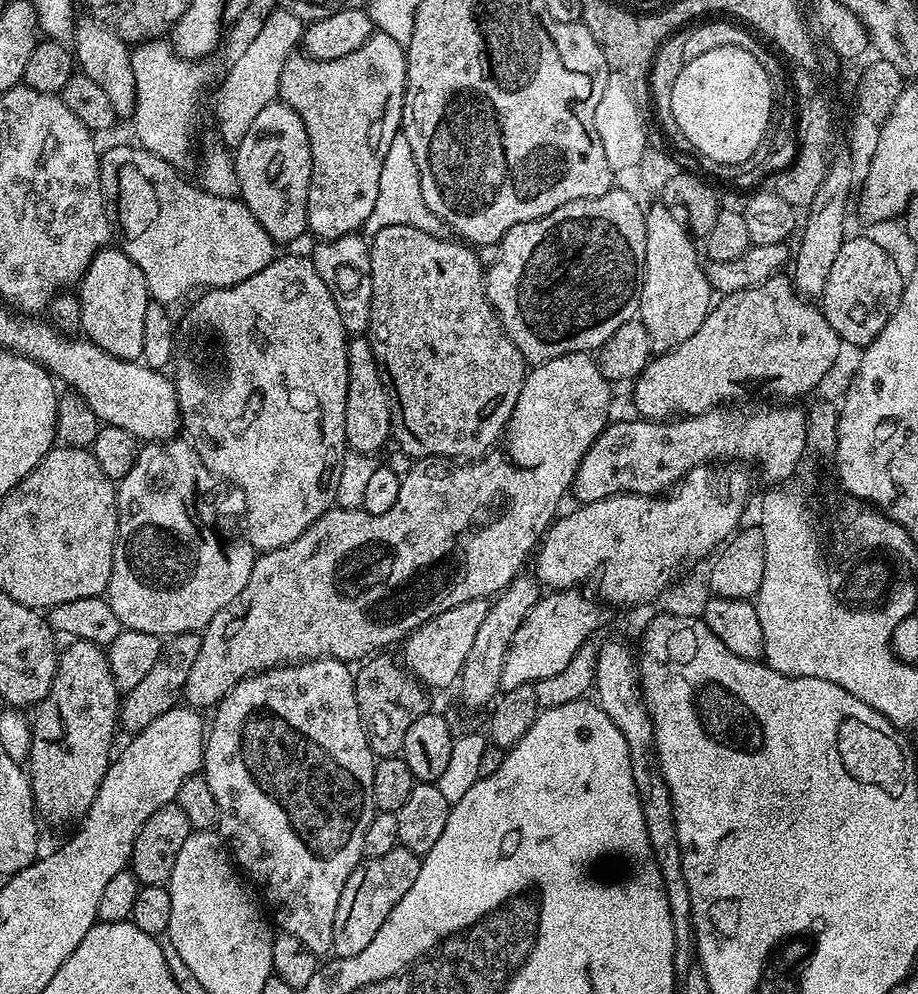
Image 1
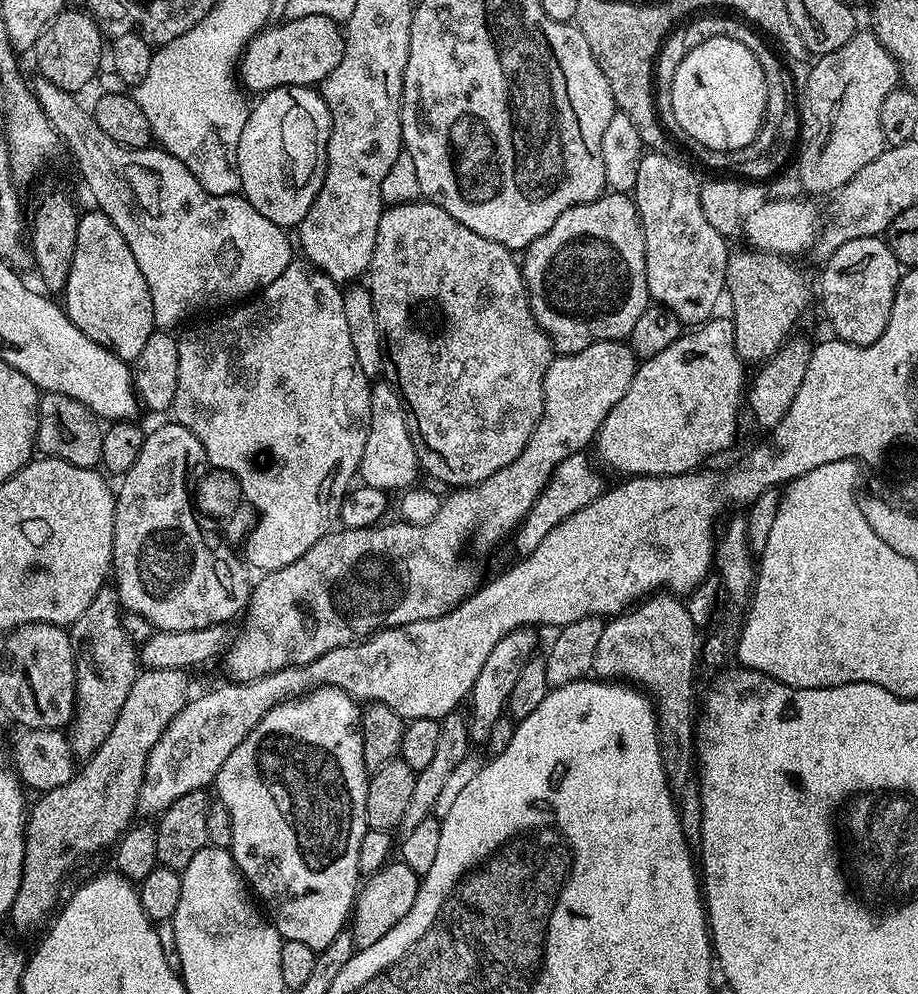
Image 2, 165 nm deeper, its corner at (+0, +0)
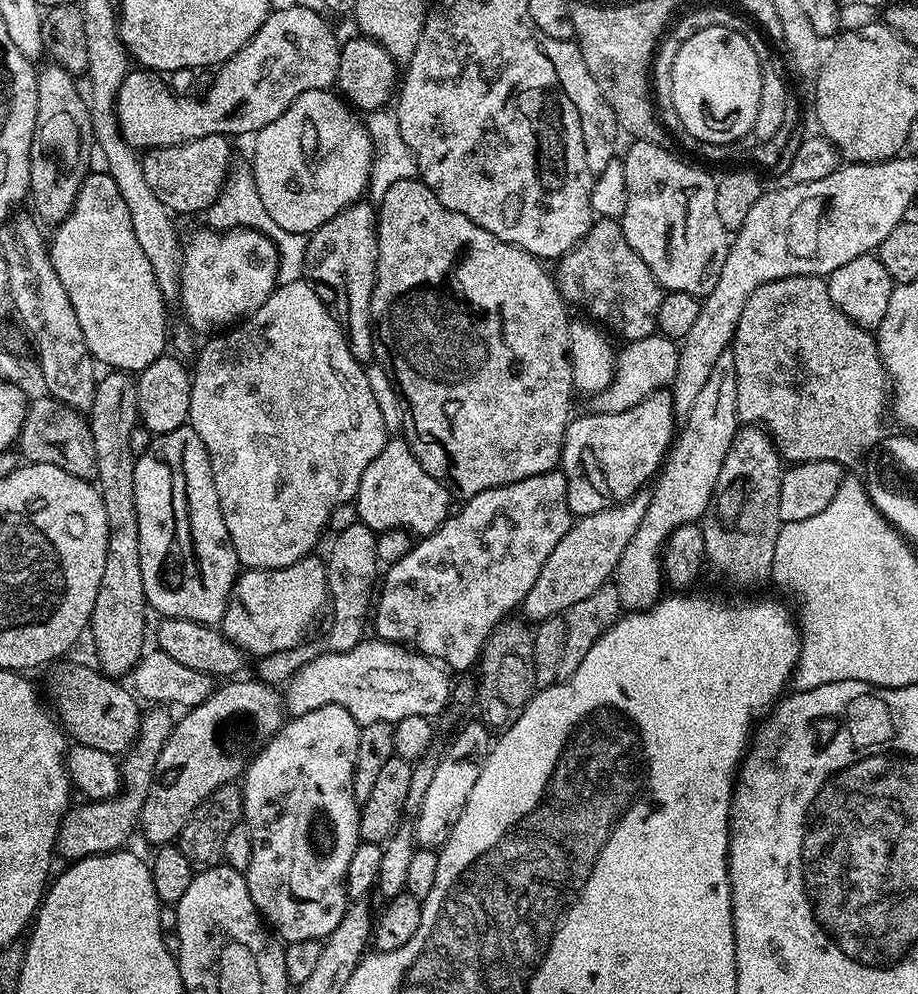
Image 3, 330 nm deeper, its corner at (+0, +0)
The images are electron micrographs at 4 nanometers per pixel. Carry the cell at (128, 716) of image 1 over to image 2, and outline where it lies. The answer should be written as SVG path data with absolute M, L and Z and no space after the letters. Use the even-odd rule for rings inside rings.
M150 668L141 671L134 686L130 686L126 702L122 702L122 710L118 710L114 730L106 734L106 742L96 748L96 753L87 757L85 764L88 765L84 769L81 767L65 785L55 786L36 796L36 805L33 808L31 805L26 816L22 882L19 883L18 894L15 895L8 915L8 922L18 933L26 934L40 926L42 928L59 903L58 894L64 876L86 855L108 847L111 849L128 831L138 812L136 803L150 752L170 722L174 722L176 715L189 702L188 676L189 673L182 668Z

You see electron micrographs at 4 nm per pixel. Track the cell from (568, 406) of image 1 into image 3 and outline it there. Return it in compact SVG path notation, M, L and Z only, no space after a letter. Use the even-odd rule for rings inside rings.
M653 334L646 338L627 341L619 349L616 358L616 373L614 378L601 392L591 397L592 412L621 412L638 406L648 396L667 389L672 379L678 374L678 354L680 353L677 341L669 340L666 336Z

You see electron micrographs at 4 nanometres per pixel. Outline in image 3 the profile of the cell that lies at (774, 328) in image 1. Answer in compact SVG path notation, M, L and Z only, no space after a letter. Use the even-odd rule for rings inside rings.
M664 390L648 396L630 410L587 415L577 415L569 423L564 432L564 449L560 452L559 467L566 478L566 498L576 518L623 504L641 491L664 464L677 431L672 397Z

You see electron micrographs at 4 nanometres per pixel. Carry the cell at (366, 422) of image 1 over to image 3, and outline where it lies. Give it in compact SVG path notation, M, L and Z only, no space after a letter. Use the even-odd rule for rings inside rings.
M404 438L385 439L382 450L362 474L362 482L354 497L358 520L377 534L395 528L409 528L417 537L429 536L450 515L450 493L418 462Z

